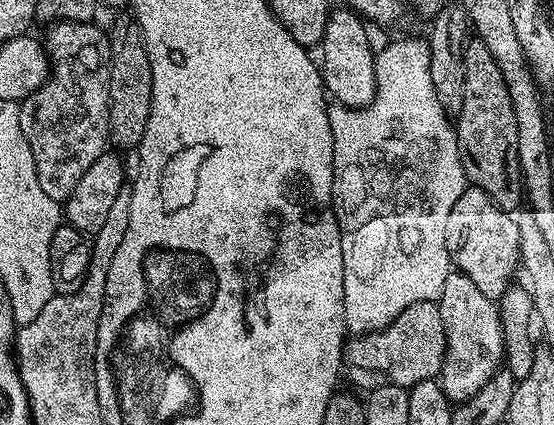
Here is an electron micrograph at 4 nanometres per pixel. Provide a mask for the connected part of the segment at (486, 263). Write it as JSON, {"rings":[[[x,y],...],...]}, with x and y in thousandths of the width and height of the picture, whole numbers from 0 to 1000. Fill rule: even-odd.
{"rings":[[[845,433],[843,447],[818,478],[810,525],[803,525],[803,572],[810,581],[814,621],[841,647],[883,706],[899,711],[913,680],[924,678],[937,631],[937,546],[928,508],[897,487],[875,449]]]}

